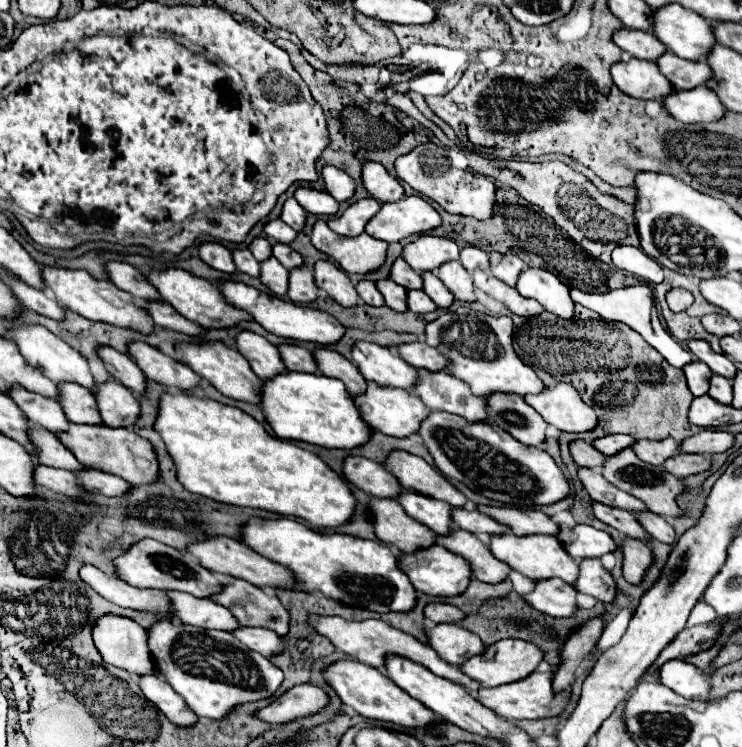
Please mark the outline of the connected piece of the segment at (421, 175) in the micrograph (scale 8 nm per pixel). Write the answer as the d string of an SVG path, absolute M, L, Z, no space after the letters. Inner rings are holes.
M434 142L420 144L412 152L398 156L394 168L396 168L396 174L400 180L410 184L416 192L424 194L426 198L438 202L444 210L448 210L452 214L474 216L478 220L486 220L492 216L492 206L496 202L496 198L494 198L496 184L486 176L454 168L446 158L446 150L436 146Z

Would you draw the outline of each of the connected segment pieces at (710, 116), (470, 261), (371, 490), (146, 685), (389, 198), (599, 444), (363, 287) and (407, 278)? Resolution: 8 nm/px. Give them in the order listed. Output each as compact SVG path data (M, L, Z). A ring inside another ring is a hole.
M706 86L692 90L672 90L662 102L664 108L684 124L712 122L724 114L724 106L720 104L718 96Z
M464 246L462 250L460 250L460 262L462 262L462 266L468 270L468 272L472 272L472 270L476 270L476 268L480 268L480 270L488 270L488 254L482 250L482 248L478 248L478 246Z
M346 456L342 462L344 478L366 494L378 498L396 498L402 492L398 480L378 462L372 462L362 456Z
M138 676L138 684L140 684L144 696L154 706L158 706L172 724L188 726L188 724L194 724L198 720L196 714L190 712L190 708L184 704L184 700L170 688L170 684L164 678L160 678L160 676Z
M378 162L362 164L362 184L370 196L380 202L398 202L404 196L404 188L398 178L390 176Z
M608 434L592 440L592 446L600 450L604 456L612 456L612 452L620 452L620 448L628 448L632 444L634 444L634 438L626 434Z
M360 280L360 282L356 284L356 290L358 290L358 296L360 296L362 302L366 302L366 304L370 304L370 306L382 306L382 304L384 304L384 298L382 298L382 294L378 292L378 288L376 288L374 282L370 282L370 280Z
M396 258L396 260L394 260L394 264L392 264L392 268L390 268L390 278L392 278L396 284L408 288L408 290L410 290L410 288L422 288L420 274L414 272L412 268L408 268L408 264L406 264L404 258Z

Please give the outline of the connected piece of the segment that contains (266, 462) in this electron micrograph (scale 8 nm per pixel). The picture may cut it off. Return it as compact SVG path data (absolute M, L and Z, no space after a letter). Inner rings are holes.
M164 392L160 394L154 430L164 440L166 450L174 460L176 476L188 492L226 504L260 508L282 516L304 518L316 528L336 528L348 522L354 512L356 500L340 474L328 468L328 464L324 464L316 454L296 446L294 442L270 436L262 424L258 424L252 416L248 416L236 406L226 406L212 398L198 398L188 392Z

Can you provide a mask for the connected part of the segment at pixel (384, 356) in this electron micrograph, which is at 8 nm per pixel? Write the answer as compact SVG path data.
M358 340L352 346L350 360L368 382L406 390L410 390L410 386L416 382L416 368L406 364L396 352L392 354L390 348L378 344Z

